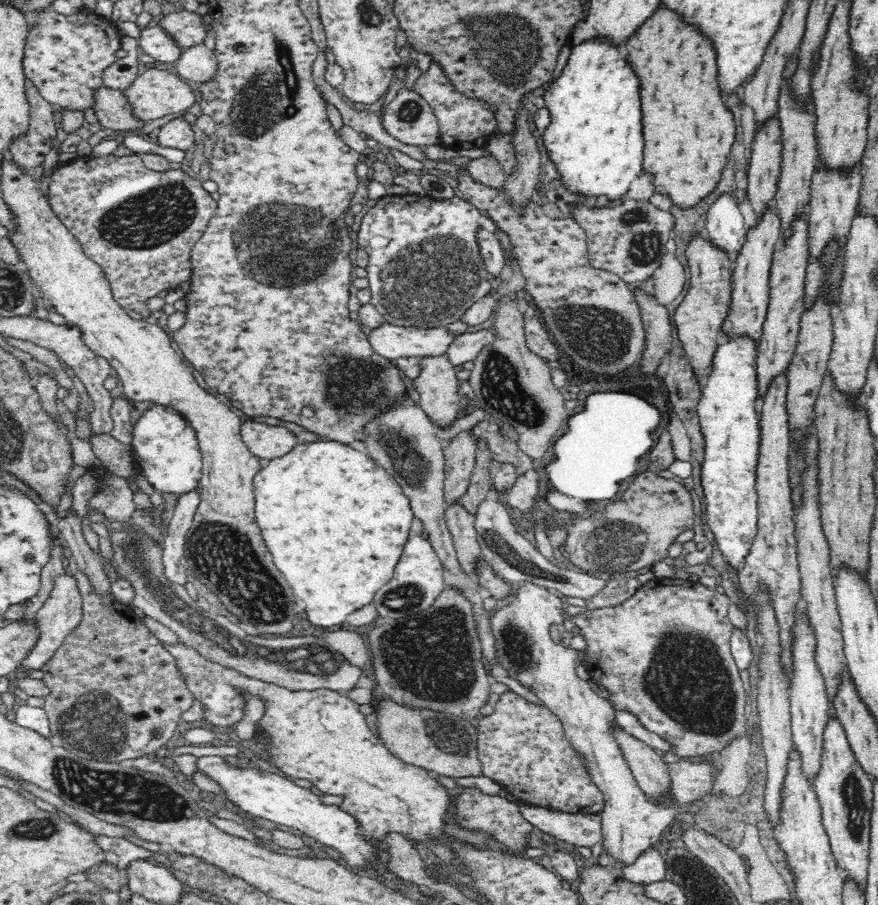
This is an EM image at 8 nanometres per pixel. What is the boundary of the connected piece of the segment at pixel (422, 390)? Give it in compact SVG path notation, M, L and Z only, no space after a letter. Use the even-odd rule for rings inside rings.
M445 353L420 356L419 374L413 379L413 384L420 395L419 406L429 418L435 421L435 425L448 425L461 415L460 399L462 396L458 395L459 380L456 378L454 365Z

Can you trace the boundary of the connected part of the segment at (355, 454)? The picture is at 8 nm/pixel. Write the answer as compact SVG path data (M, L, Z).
M317 440L310 443L297 443L297 445L286 452L282 456L275 459L270 459L270 463L255 476L256 483L256 522L260 524L260 530L264 534L264 540L270 548L270 552L274 554L274 562L276 566L282 570L282 574L286 576L288 584L292 586L294 594L306 604L306 614L308 620L314 626L338 626L346 622L346 616L350 616L352 612L360 610L362 606L370 604L374 600L374 594L392 578L394 568L402 556L406 538L408 538L408 530L410 530L410 522L415 515L411 502L408 498L404 498L402 486L396 482L394 476L390 476L382 466L378 466L372 458L364 456L362 452L338 444L338 442L328 442Z

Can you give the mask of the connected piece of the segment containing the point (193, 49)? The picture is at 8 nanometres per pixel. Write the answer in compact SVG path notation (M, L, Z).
M203 42L181 49L180 56L170 65L179 78L204 82L216 70L216 55Z

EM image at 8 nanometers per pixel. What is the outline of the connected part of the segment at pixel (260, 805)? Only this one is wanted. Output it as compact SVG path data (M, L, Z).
M222 756L198 758L196 771L214 780L218 788L222 790L224 798L232 802L232 805L238 806L242 812L306 833L317 842L341 853L349 866L366 869L366 861L372 861L374 847L357 834L357 825L353 822L352 816L340 811L336 805L323 805L318 796L309 789L296 785L288 777L264 772L260 768L248 768L248 766L238 766L238 764L232 766Z

